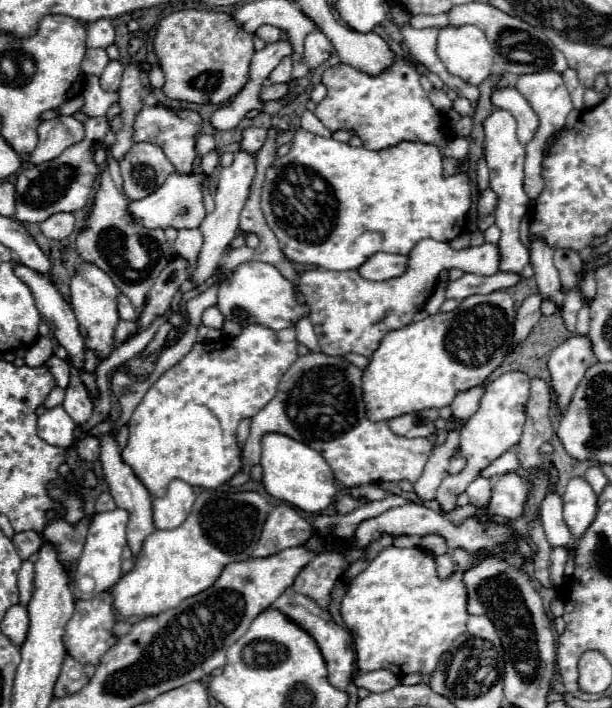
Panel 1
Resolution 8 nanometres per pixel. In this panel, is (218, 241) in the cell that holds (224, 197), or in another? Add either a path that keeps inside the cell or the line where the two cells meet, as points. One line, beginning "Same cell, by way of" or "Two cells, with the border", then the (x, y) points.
Same cell, by way of (222, 219)

